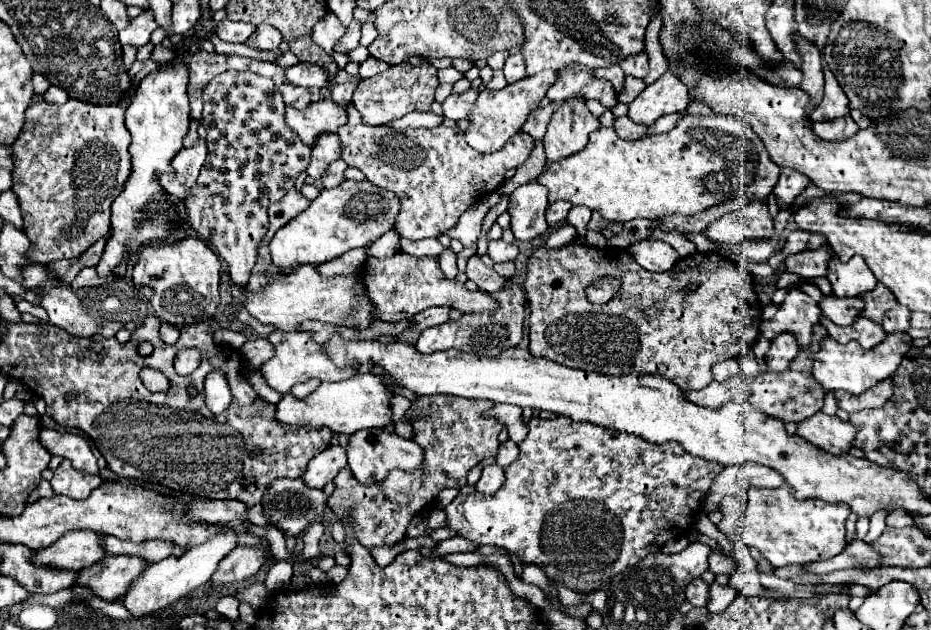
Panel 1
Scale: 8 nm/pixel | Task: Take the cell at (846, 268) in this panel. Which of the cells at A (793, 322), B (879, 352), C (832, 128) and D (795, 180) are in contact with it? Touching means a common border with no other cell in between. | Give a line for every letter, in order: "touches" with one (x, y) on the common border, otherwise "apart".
A: apart
B: apart
C: apart
D: apart

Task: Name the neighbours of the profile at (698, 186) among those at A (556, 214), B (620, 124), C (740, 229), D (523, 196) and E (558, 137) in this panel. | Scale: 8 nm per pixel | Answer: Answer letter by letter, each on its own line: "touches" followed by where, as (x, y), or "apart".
A: touches (562, 200)
B: touches (626, 139)
C: touches (758, 201)
D: touches (547, 189)
E: touches (577, 151)

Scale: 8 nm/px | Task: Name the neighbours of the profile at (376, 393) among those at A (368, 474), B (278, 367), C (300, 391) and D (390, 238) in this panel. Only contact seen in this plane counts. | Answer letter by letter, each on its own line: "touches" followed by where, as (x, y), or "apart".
A: touches (366, 428)
B: touches (341, 379)
C: touches (306, 396)
D: apart

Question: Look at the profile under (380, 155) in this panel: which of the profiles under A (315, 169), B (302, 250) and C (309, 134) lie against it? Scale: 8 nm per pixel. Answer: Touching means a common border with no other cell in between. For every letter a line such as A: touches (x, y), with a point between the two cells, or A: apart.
A: touches (339, 145)
B: touches (389, 190)
C: touches (347, 119)

